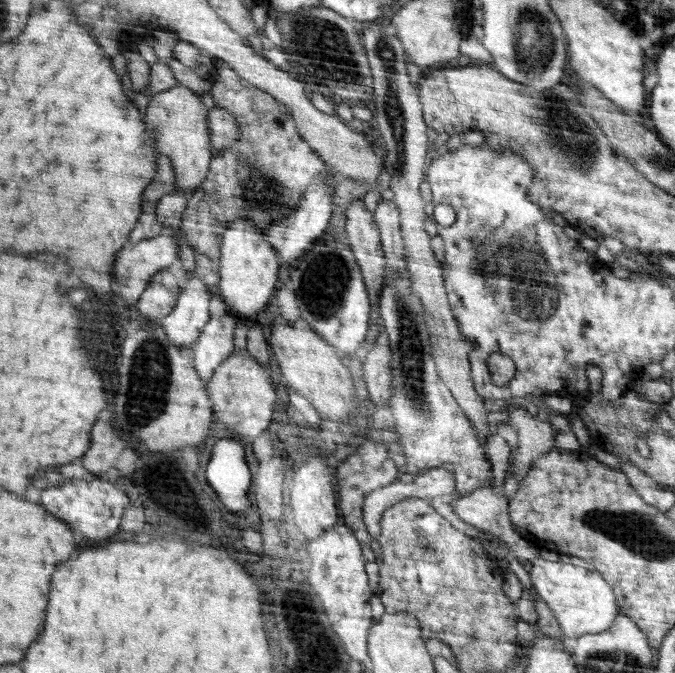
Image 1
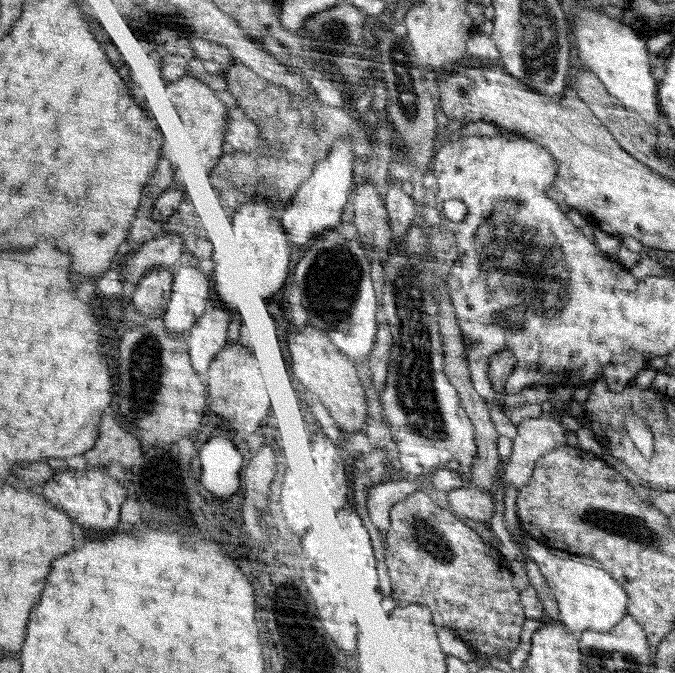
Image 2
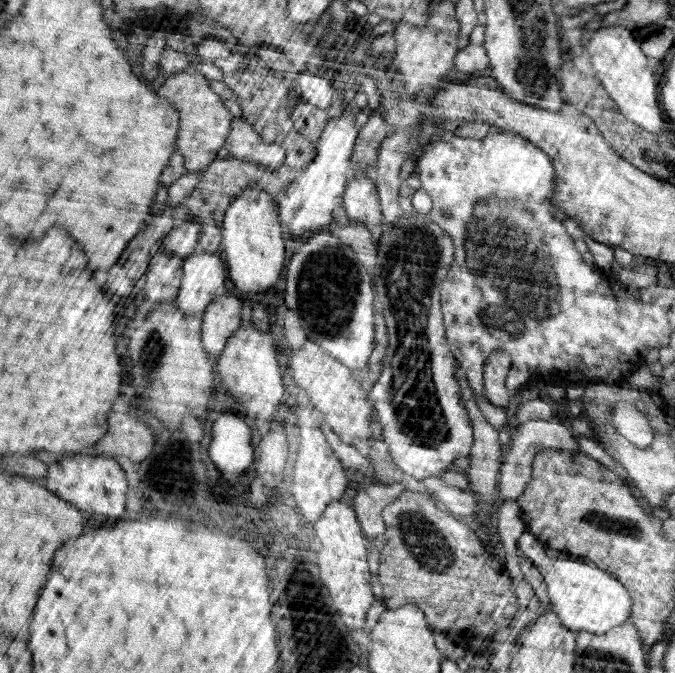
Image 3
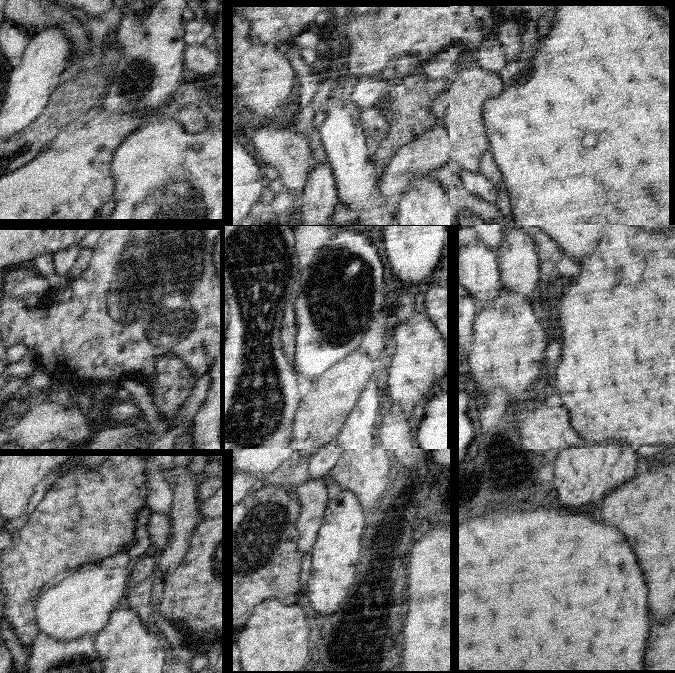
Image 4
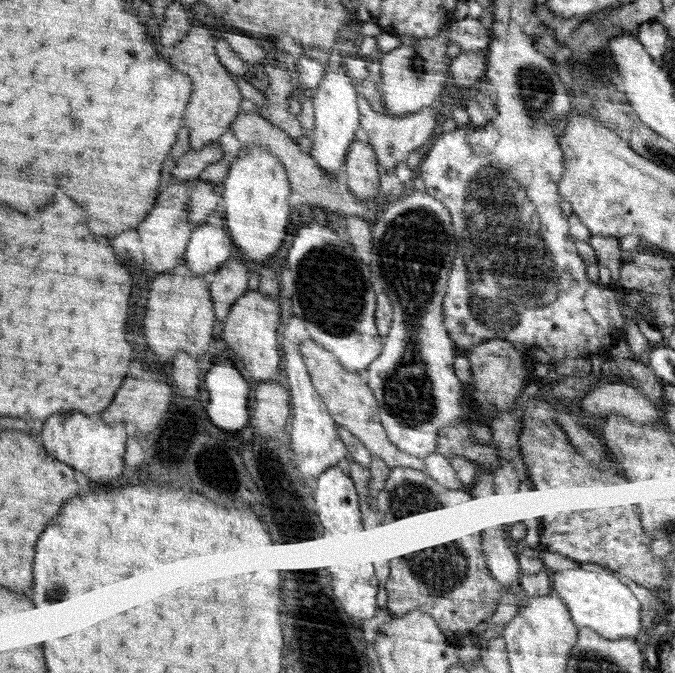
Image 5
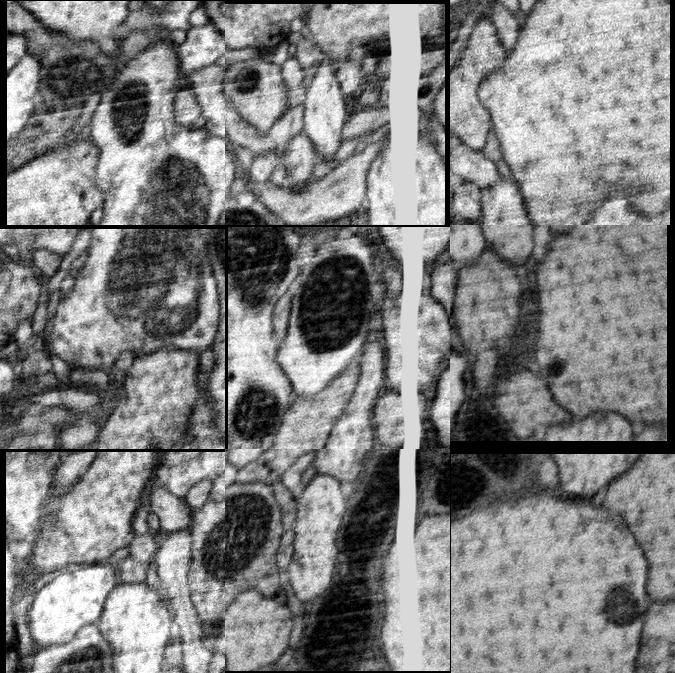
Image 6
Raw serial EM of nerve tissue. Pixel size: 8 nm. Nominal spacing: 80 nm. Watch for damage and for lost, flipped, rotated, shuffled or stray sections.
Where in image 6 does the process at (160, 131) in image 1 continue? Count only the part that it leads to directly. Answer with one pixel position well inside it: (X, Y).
(455, 103)

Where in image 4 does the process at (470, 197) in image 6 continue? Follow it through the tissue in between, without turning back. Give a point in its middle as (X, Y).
(488, 230)

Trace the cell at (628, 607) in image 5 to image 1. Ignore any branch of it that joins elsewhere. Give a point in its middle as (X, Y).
(584, 602)

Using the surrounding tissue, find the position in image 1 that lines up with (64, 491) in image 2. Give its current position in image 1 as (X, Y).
(65, 490)

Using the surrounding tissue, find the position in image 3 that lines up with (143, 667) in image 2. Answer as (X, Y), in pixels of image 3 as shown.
(151, 663)

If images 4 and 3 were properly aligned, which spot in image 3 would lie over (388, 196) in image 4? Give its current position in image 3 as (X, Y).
(294, 189)

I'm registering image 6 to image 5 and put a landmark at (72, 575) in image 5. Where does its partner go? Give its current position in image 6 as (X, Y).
(610, 595)

